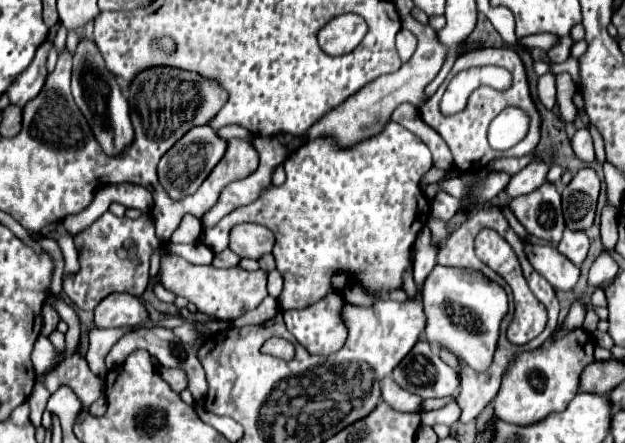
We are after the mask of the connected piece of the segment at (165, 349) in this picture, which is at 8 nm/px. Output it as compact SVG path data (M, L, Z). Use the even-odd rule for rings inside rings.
M162 327L136 329L136 331L132 331L132 333L126 333L126 335L110 349L110 353L108 353L108 357L106 357L106 367L112 369L112 367L122 365L122 361L124 361L134 349L146 349L146 351L150 351L150 353L160 361L160 365L164 365L164 367L180 367L180 369L184 369L186 375L188 375L188 381L190 381L188 389L192 391L194 399L196 399L196 401L204 401L204 395L206 395L206 389L208 389L208 385L206 385L206 373L204 373L204 369L202 369L202 365L200 365L200 361L198 361L198 353L196 353L196 349L194 349L192 345L182 343L170 329L162 329Z

